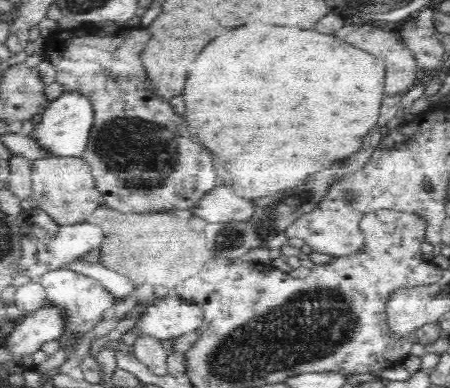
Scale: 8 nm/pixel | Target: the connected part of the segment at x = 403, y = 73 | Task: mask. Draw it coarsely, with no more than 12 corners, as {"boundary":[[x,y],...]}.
{"boundary":[[369,23],[335,35],[383,60],[385,95],[407,92],[421,76],[394,27]]}

